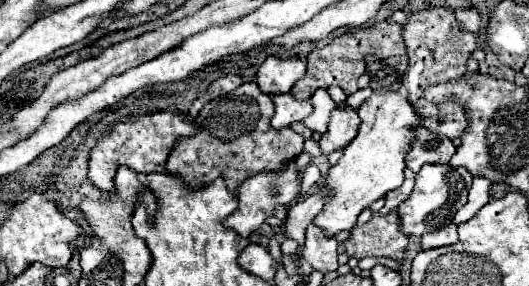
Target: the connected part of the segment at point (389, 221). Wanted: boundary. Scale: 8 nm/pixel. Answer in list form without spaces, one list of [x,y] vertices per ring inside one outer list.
[[[406,168],[404,174],[406,174],[404,184],[384,196],[384,200],[386,200],[384,208],[382,208],[376,216],[372,216],[366,224],[356,226],[356,228],[350,230],[348,238],[342,242],[348,256],[354,256],[354,258],[358,258],[358,260],[362,260],[362,258],[366,258],[366,256],[386,256],[386,258],[392,258],[392,260],[396,260],[396,262],[402,260],[402,256],[404,256],[404,252],[406,252],[406,246],[408,246],[408,236],[406,236],[404,232],[400,232],[400,228],[398,228],[396,206],[402,204],[402,202],[410,196],[410,192],[412,192],[412,188],[414,188],[414,172],[412,172],[410,168]]]

